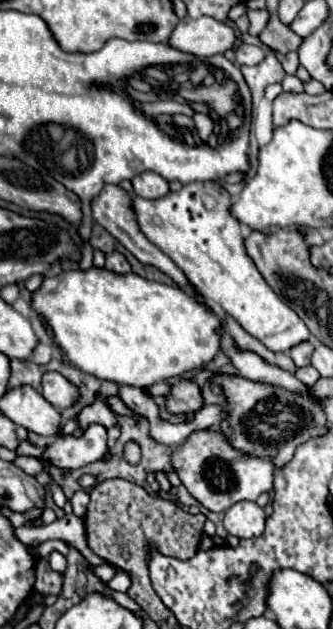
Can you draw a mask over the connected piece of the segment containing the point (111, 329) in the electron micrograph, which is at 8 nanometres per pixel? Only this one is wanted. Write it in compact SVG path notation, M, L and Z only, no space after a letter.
M97 268L87 272L61 272L55 278L43 280L41 288L33 294L31 308L35 314L47 320L47 324L53 328L55 342L65 350L67 358L79 370L93 374L99 380L111 380L137 388L151 388L155 382L203 368L219 354L219 330L225 330L225 320L209 306L199 302L193 294L187 294L177 286L151 282L133 272L125 276Z

